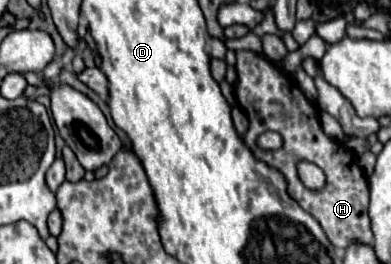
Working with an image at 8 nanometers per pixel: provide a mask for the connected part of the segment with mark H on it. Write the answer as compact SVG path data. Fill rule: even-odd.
M240 50L240 52L236 52L236 58L238 58L238 62L236 62L236 100L238 100L238 104L242 106L244 114L248 116L248 122L250 122L248 132L244 134L244 142L246 142L248 150L254 154L256 160L260 160L260 162L268 164L270 168L276 168L278 172L282 172L282 176L284 176L284 180L286 180L286 184L288 184L288 194L290 194L308 214L312 214L312 216L320 222L320 226L322 226L322 230L326 232L328 240L330 240L336 248L348 248L350 242L358 242L358 244L372 246L374 240L372 240L370 218L368 218L368 202L370 202L368 180L366 180L362 168L360 168L358 162L356 162L356 154L354 154L354 152L348 152L344 146L336 144L334 140L330 140L330 138L324 134L324 130L322 130L322 126L320 126L320 112L318 112L316 104L312 104L312 102L302 94L302 90L300 90L298 86L294 86L294 80L292 80L290 76L286 78L286 74L284 74L282 70L278 70L272 62L260 58L256 52L244 52L244 50ZM266 130L274 130L274 132L278 132L278 134L282 136L284 144L282 144L280 150L264 152L264 150L260 150L260 148L256 146L256 138L258 138L262 132L266 132ZM302 160L314 162L316 166L320 166L320 168L324 170L324 174L326 174L326 186L324 186L320 192L312 192L312 190L304 188L304 184L300 182L300 178L298 178L298 168L296 168L296 166L298 166Z

